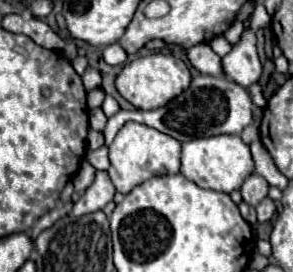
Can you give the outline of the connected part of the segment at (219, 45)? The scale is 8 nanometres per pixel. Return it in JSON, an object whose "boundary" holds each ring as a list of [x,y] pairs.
{"boundary":[[[223,35],[214,37],[214,39],[209,42],[209,45],[220,57],[228,54],[232,49],[232,45],[227,42]]]}

